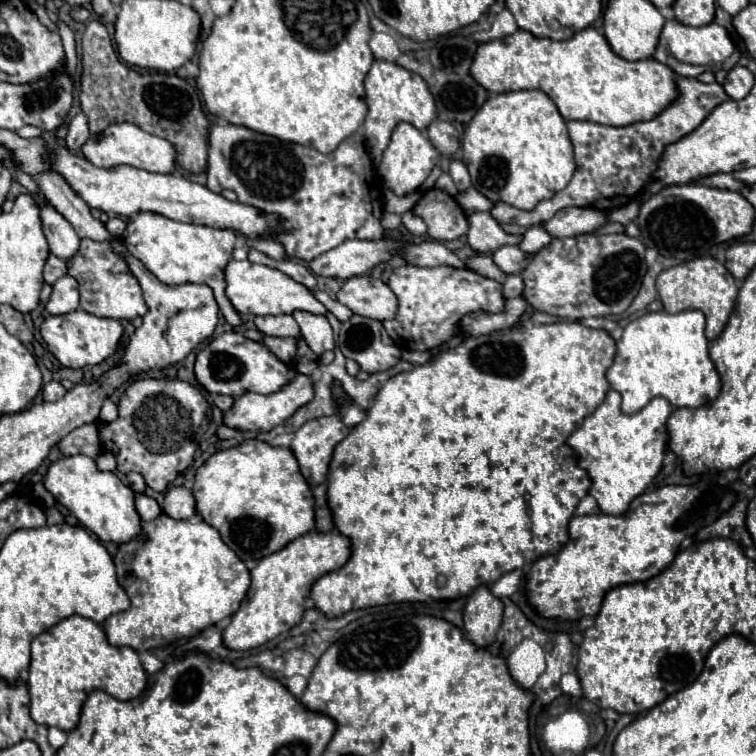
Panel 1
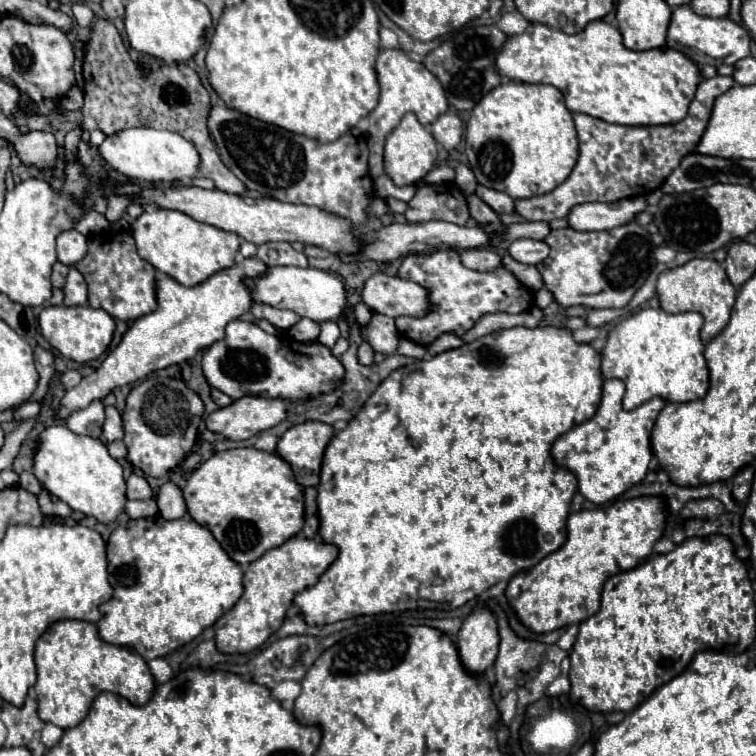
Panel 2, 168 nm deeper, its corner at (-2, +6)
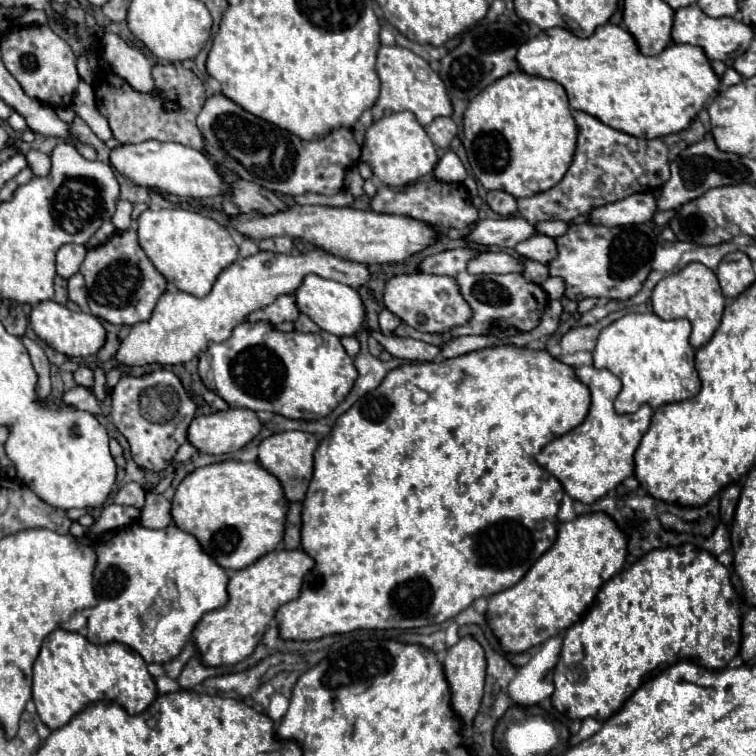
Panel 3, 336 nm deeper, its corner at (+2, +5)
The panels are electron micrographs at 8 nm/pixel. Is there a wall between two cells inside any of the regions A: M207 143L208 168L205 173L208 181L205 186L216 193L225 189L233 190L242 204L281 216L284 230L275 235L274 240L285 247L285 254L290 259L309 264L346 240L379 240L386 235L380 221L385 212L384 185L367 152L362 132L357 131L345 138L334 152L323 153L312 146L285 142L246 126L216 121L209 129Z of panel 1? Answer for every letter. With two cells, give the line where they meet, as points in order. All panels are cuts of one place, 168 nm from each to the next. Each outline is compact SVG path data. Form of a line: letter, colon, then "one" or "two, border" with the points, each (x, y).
A: one

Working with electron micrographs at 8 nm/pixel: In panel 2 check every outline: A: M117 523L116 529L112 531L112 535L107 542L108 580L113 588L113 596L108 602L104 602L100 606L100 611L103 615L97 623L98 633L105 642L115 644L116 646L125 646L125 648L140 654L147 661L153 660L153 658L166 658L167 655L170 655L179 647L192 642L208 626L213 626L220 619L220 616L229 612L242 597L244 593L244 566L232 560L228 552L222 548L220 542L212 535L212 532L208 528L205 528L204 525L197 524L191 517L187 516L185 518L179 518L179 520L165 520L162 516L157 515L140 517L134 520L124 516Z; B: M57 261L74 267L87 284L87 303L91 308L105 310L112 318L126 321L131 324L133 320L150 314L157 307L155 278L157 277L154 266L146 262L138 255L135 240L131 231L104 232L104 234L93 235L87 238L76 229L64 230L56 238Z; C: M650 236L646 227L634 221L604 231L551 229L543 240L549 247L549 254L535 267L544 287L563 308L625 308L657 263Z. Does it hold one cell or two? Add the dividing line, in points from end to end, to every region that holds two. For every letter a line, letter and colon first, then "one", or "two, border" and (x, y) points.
A: one
B: two, border (88, 238), (86, 240), (86, 251), (74, 266)
C: one

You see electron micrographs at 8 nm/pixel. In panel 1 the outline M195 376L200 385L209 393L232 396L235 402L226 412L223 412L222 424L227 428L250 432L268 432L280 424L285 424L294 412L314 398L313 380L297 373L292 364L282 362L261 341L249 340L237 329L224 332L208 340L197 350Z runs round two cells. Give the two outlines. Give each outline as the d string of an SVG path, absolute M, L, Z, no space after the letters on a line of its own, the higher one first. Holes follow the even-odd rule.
M237 329L208 340L197 350L195 376L209 393L239 398L245 393L272 394L297 376L292 364L282 362L261 341L249 340Z
M297 373L297 376L278 392L267 395L250 392L235 399L232 407L223 412L222 424L227 428L240 431L240 434L248 430L250 432L268 432L280 424L287 423L294 412L310 402L312 398L314 398L313 380L304 374Z

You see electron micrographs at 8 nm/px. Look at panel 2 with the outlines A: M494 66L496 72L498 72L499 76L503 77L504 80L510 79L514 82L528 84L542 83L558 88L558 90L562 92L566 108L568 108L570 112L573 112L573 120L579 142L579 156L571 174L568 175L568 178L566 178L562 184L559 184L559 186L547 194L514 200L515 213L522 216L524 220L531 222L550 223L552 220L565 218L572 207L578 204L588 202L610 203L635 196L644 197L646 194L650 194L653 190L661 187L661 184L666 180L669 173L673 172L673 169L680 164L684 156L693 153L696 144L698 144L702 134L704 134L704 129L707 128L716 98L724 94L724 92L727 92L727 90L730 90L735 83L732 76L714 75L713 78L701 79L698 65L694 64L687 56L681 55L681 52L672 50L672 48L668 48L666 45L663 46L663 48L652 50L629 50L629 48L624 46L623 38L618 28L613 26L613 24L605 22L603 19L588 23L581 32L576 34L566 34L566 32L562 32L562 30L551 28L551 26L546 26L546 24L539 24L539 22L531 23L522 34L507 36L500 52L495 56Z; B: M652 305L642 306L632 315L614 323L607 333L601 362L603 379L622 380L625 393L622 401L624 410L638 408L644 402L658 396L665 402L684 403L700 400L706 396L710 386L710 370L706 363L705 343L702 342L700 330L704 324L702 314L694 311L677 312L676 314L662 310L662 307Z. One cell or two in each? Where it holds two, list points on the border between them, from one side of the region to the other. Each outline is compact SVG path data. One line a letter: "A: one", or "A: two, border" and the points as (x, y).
A: two, border (701, 79), (685, 115), (672, 123), (623, 125), (609, 123), (587, 113), (573, 114)
B: one

